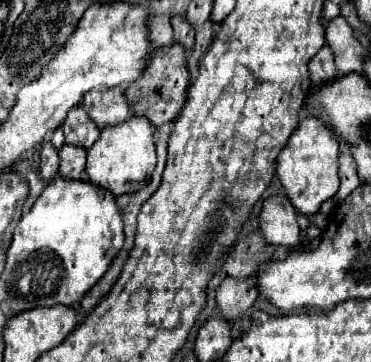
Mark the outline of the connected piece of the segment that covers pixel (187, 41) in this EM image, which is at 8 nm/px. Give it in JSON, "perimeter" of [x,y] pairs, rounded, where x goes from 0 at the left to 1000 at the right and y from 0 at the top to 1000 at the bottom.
{"perimeter":[[[464,47],[464,75],[469,75],[469,113],[485,119],[501,141],[523,130],[523,80],[496,47]]]}

